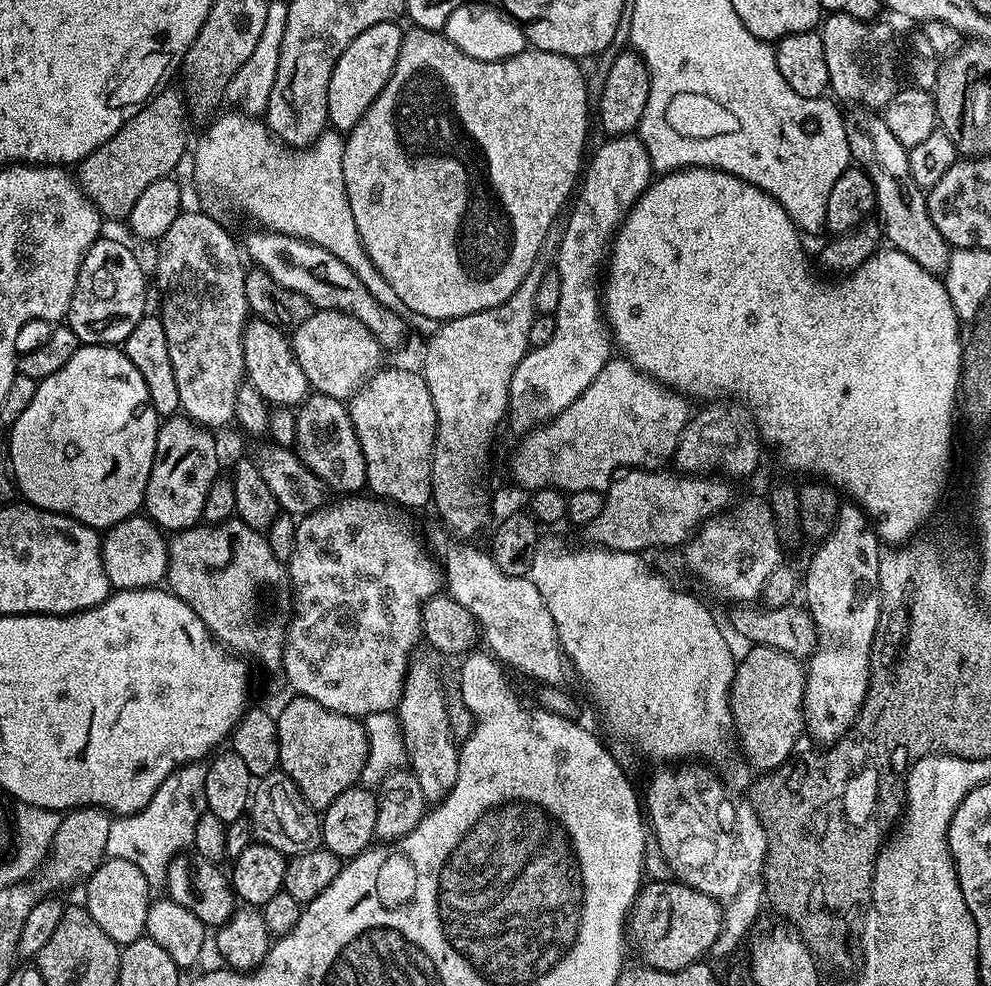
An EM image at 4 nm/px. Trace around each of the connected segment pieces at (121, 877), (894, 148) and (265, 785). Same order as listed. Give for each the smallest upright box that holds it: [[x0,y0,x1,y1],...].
[[86,856,150,946],[844,106,953,277],[246,770,321,858]]

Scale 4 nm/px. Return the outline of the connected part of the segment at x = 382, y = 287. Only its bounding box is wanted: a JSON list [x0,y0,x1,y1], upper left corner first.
[192,110,405,313]

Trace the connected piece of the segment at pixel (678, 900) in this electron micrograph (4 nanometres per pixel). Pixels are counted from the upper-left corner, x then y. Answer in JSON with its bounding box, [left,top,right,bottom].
[630,878,724,970]

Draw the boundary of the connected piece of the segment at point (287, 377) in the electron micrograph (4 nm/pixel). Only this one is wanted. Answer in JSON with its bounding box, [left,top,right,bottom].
[242,318,309,409]

